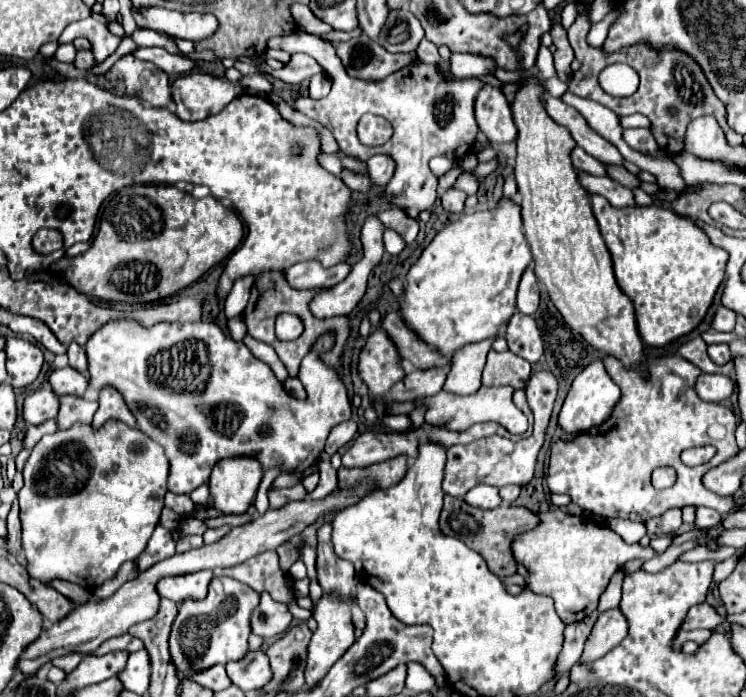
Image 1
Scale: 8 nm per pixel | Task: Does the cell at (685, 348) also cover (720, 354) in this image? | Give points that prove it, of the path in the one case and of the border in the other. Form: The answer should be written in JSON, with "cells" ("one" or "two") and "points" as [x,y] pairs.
{"cells":"two","points":[[707,346],[708,355],[717,366],[724,366],[726,365],[726,363],[729,363],[731,360],[733,360]]}

